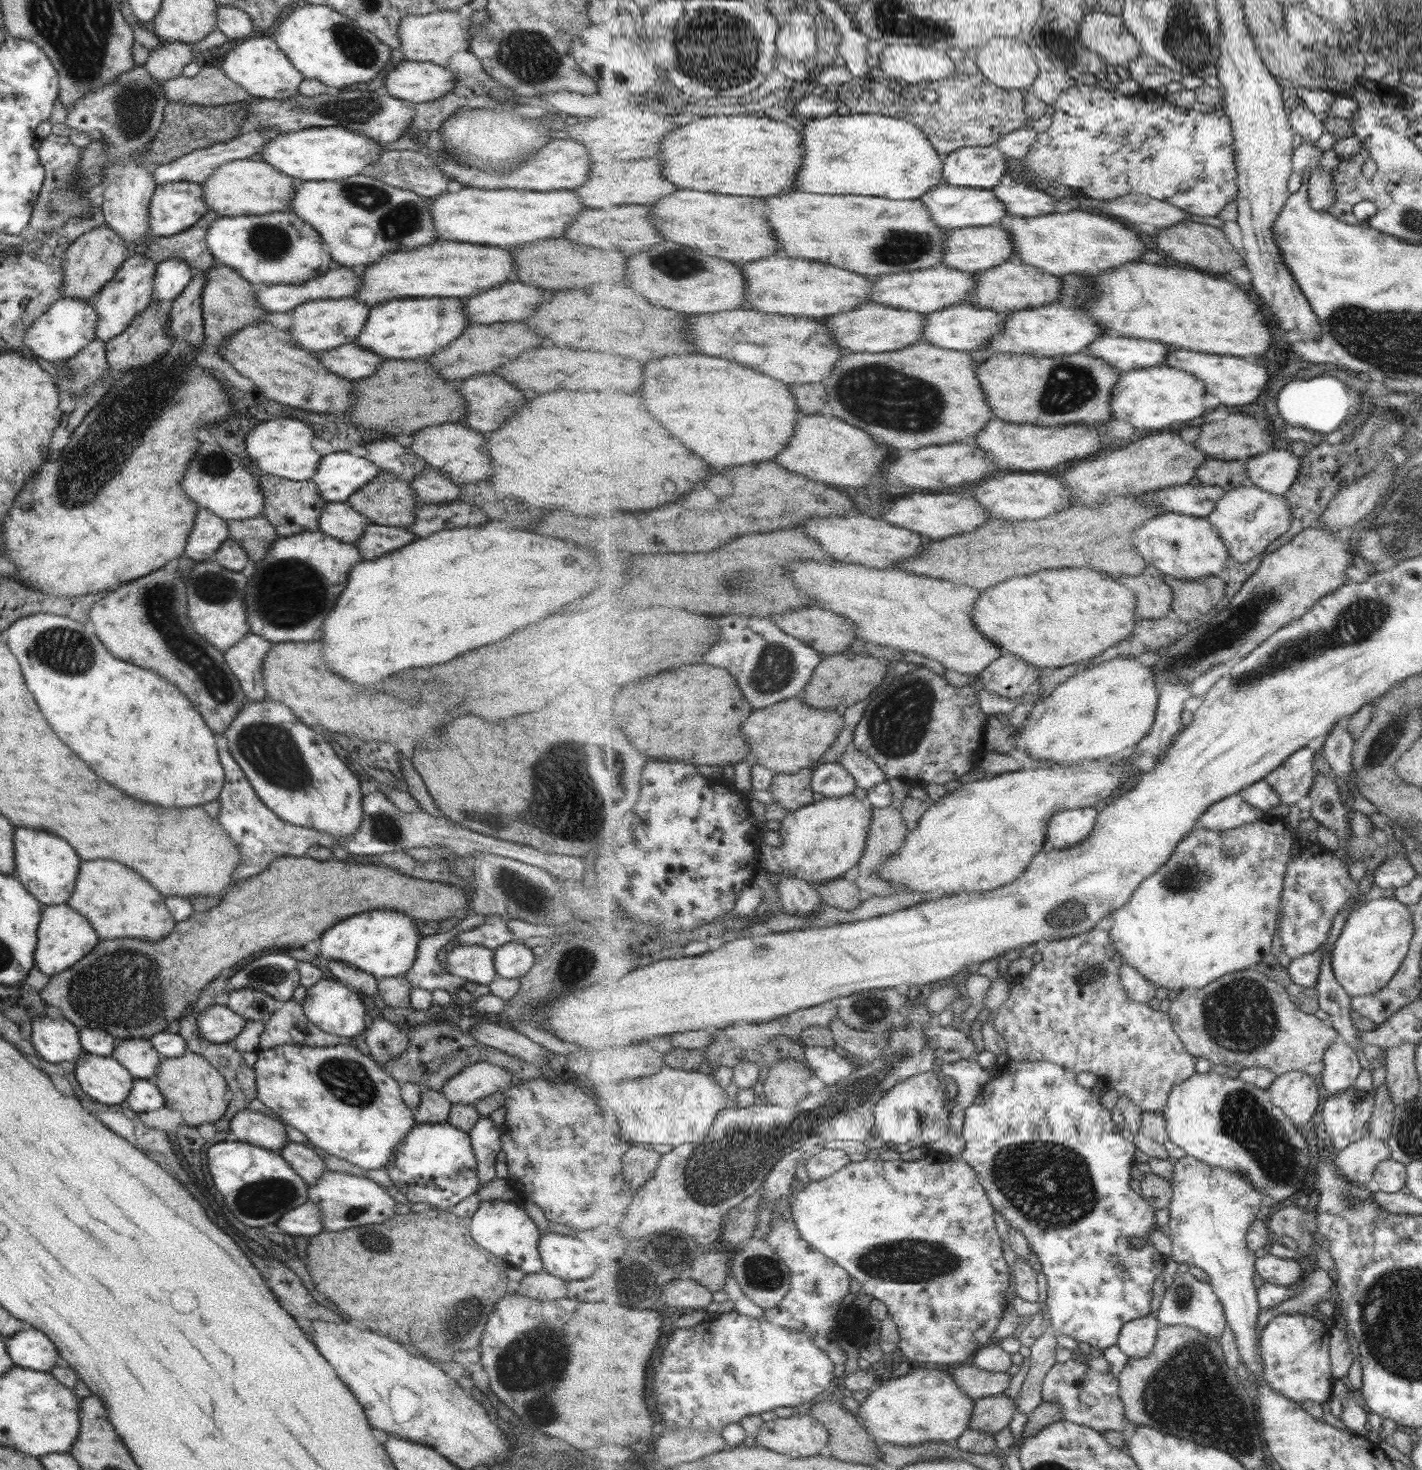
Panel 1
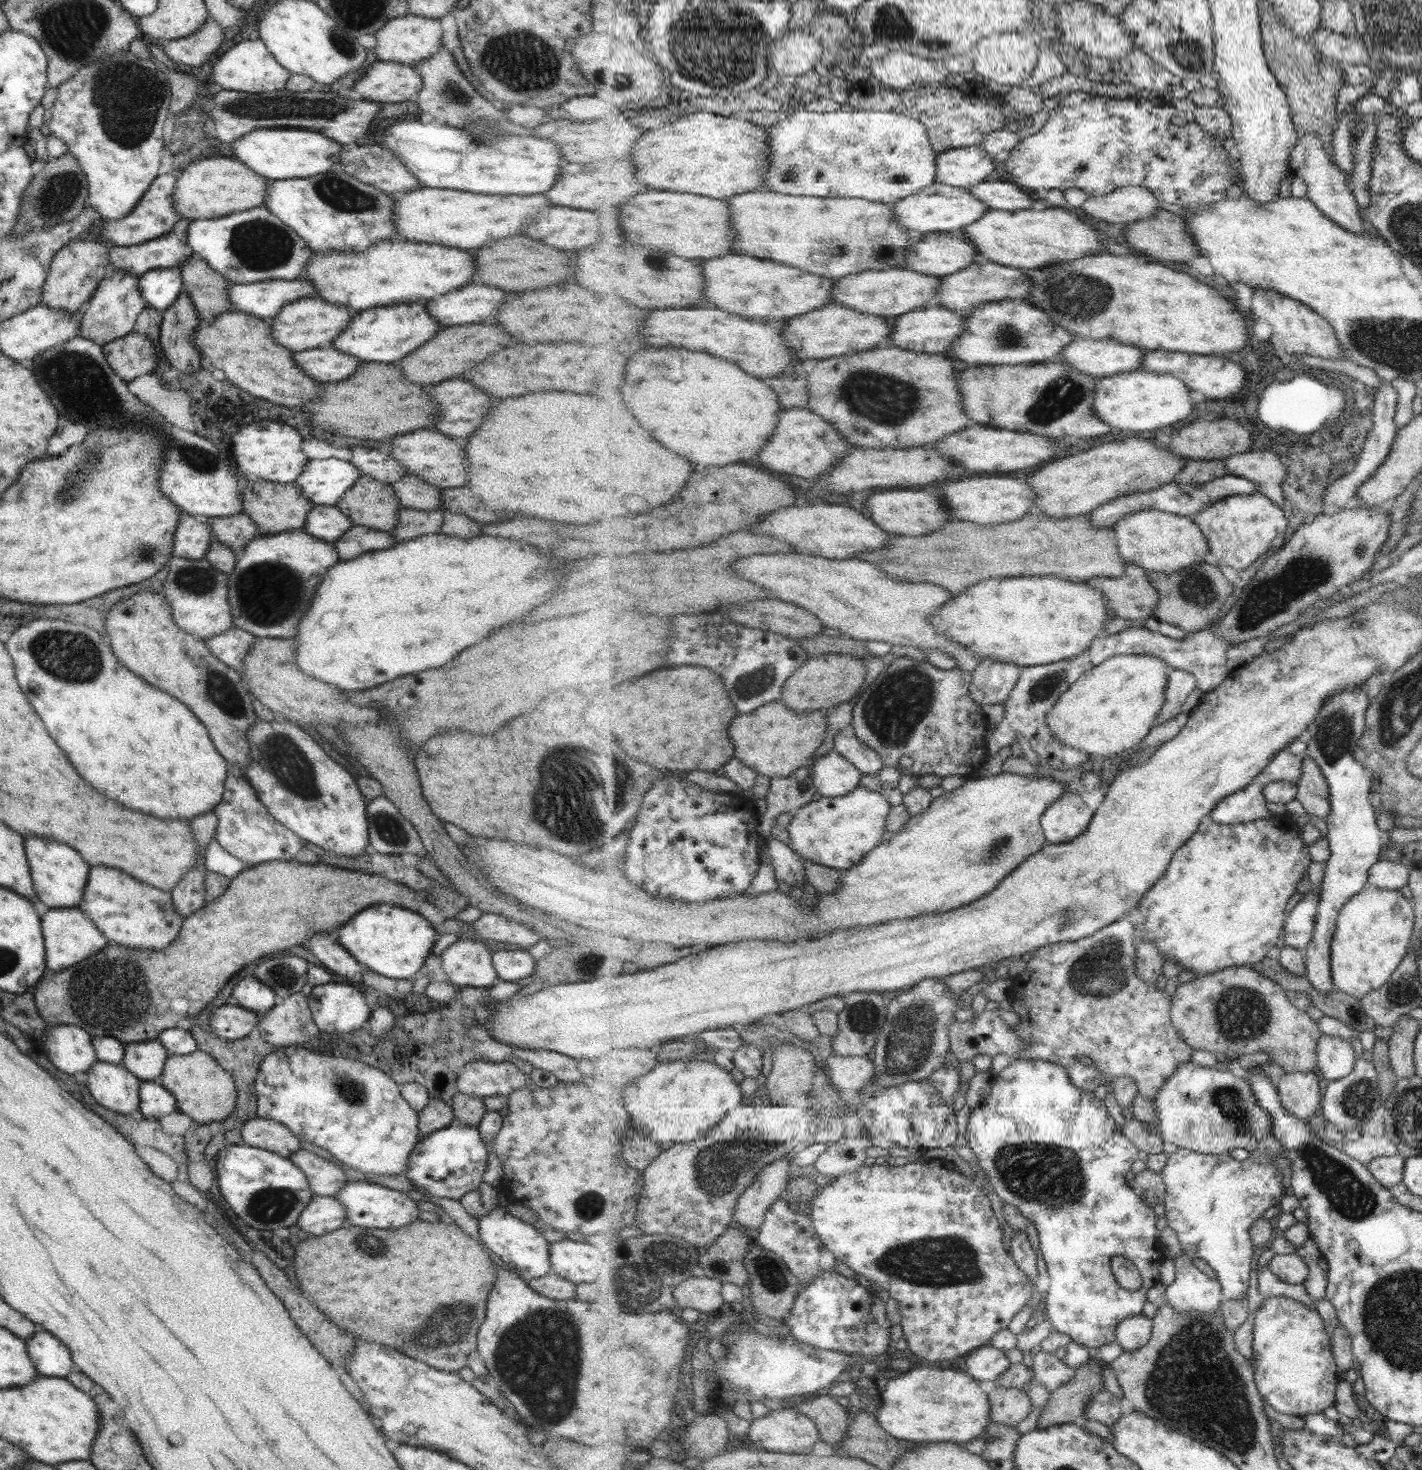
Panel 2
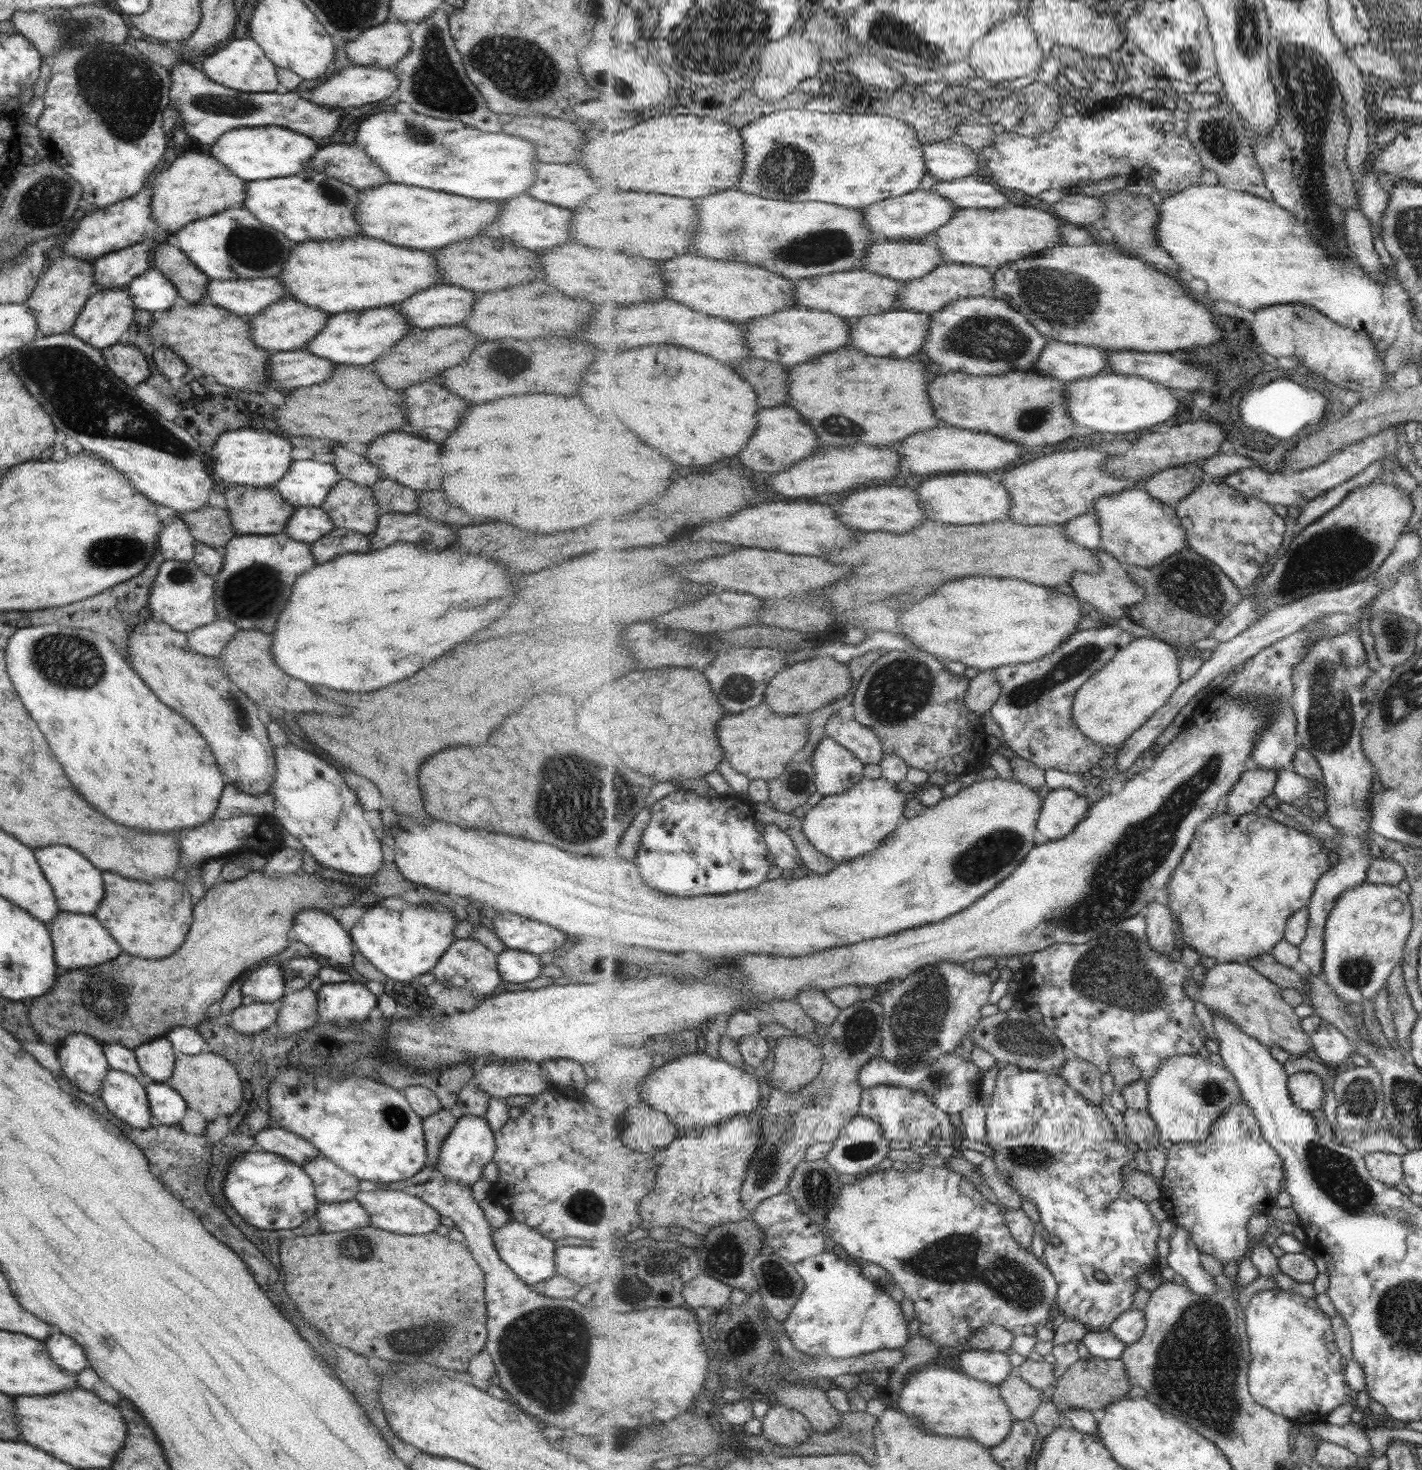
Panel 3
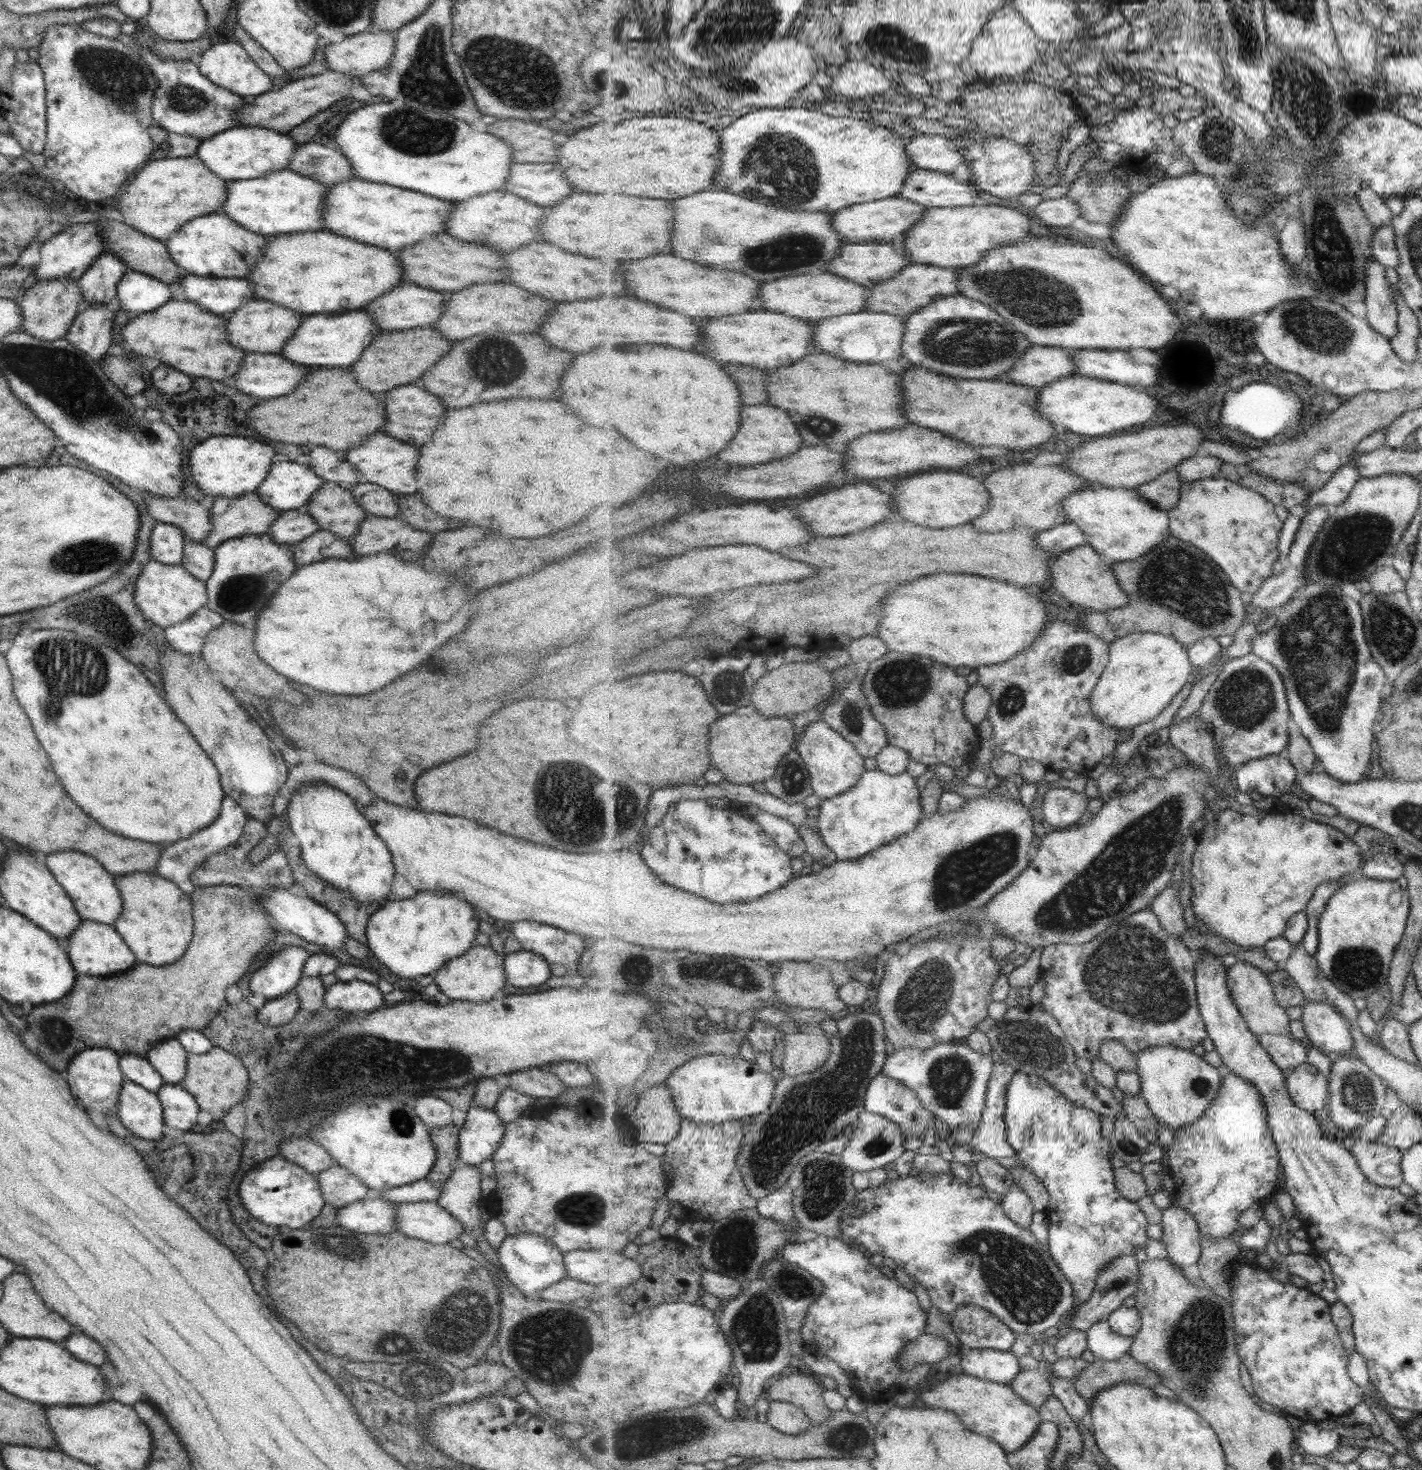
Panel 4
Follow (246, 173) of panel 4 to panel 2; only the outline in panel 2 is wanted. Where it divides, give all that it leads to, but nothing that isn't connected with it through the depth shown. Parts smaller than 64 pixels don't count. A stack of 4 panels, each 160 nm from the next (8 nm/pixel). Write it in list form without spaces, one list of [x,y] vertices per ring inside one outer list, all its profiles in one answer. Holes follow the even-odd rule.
[[[259,129],[243,135],[232,144],[233,160],[243,163],[258,175],[269,180],[309,178],[317,174],[336,171],[335,164],[341,155],[339,143],[307,129]]]

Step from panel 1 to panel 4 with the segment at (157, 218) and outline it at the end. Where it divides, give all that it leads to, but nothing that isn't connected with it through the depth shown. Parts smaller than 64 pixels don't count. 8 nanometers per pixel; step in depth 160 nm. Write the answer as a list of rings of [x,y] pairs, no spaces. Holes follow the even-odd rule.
[[[71,223],[51,234],[39,247],[39,264],[31,267],[35,269],[35,280],[78,279],[97,257],[104,254],[104,250],[106,248],[95,223]]]

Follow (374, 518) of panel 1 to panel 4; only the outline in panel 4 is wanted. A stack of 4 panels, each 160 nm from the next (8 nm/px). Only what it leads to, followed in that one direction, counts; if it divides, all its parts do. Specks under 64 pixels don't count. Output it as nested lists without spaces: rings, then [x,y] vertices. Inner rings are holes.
[[[324,482],[311,495],[304,511],[317,521],[321,530],[346,539],[358,533],[360,524],[368,516],[355,502],[351,490],[334,482]]]

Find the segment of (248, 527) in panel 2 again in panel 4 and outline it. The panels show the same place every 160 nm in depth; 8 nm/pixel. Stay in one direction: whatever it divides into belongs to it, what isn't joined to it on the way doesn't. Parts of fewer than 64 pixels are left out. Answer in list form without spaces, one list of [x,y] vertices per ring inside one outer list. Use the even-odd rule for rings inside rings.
[[[144,495],[147,514],[159,523],[175,525],[190,541],[203,543],[212,528],[210,512],[191,497]]]

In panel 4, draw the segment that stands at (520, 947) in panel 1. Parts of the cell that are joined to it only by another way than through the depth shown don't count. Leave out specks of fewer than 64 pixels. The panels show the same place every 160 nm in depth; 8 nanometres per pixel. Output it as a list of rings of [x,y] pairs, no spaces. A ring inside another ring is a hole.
[[[514,951],[503,956],[505,984],[517,988],[537,986],[549,978],[549,965],[541,956],[527,951]]]

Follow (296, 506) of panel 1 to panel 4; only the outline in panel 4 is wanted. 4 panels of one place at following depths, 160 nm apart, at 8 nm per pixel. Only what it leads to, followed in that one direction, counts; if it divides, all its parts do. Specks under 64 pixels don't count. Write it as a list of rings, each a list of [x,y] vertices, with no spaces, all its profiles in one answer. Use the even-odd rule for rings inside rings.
[[[242,493],[234,497],[215,497],[210,508],[210,521],[212,528],[208,532],[203,544],[214,549],[223,541],[247,535],[264,535],[269,532],[271,523],[280,515],[280,511],[265,504],[256,494]]]

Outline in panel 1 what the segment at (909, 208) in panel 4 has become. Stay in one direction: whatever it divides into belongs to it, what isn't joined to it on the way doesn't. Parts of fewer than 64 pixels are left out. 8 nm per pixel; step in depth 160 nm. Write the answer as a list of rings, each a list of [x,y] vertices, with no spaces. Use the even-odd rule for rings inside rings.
[[[943,182],[919,199],[926,204],[934,221],[945,230],[999,225],[1008,213],[1003,201],[991,189],[955,187]]]

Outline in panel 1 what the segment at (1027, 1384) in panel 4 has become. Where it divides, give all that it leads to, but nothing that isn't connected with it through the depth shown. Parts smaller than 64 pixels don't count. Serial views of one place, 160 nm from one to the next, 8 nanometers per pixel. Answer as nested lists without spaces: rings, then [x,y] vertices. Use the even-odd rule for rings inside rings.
[[[1003,1393],[976,1399],[970,1428],[991,1433],[1007,1428],[1018,1412],[1017,1401],[1017,1398],[1011,1399]]]

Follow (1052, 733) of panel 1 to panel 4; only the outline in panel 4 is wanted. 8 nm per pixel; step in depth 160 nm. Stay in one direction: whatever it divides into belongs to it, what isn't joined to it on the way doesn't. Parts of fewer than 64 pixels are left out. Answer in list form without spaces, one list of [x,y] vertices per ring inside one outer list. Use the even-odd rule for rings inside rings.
[[[1155,632],[1134,633],[1123,638],[1116,638],[1110,648],[1110,664],[1103,672],[1102,679],[1097,679],[1097,688],[1092,692],[1092,712],[1103,724],[1118,728],[1135,728],[1143,722],[1151,722],[1157,718],[1188,684],[1195,667],[1191,665],[1188,648],[1183,647],[1174,637]]]

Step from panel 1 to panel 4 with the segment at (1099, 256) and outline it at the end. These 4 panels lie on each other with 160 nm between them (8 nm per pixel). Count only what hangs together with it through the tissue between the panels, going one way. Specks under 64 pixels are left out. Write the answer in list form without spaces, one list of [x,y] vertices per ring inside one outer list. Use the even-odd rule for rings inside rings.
[[[972,205],[963,207],[931,208],[926,210],[922,222],[916,224],[906,235],[904,244],[910,254],[911,264],[925,264],[957,270],[959,268],[973,267],[985,257],[986,252],[1011,246],[1016,242],[1022,242],[1031,235],[1031,220],[1025,210],[1011,208],[1010,205]]]

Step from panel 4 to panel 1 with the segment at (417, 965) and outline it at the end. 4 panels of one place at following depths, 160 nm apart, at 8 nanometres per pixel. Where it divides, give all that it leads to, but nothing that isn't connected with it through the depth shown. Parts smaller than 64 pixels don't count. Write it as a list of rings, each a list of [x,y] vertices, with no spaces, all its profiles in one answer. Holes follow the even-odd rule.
[[[371,910],[340,920],[319,937],[319,953],[324,959],[346,962],[376,980],[402,976],[415,958],[419,923],[394,910]]]

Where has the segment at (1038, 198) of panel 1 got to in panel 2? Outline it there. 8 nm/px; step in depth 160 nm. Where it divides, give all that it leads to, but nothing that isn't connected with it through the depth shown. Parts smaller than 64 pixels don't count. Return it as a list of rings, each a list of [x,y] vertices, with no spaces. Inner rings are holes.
[[[985,182],[971,188],[975,196],[979,197],[991,209],[1015,212],[1038,207],[1038,201],[1031,191],[1026,191],[1015,184],[1005,182]]]

